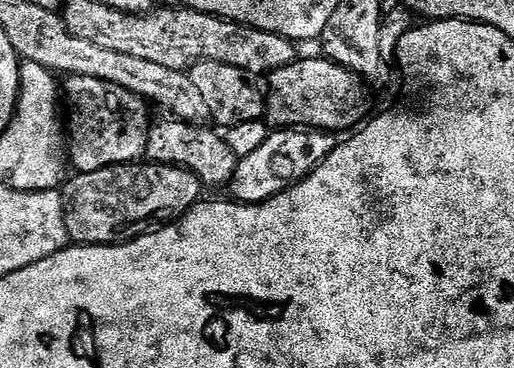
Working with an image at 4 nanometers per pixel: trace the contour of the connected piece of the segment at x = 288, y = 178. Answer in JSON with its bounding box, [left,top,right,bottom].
[230,127,338,205]

